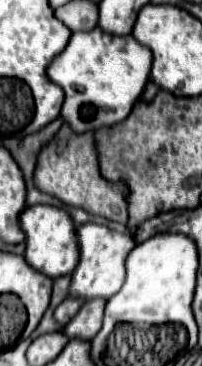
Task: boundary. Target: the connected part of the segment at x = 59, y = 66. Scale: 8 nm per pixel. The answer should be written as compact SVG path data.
M100 26L90 32L74 32L64 52L60 52L48 66L50 80L66 92L62 118L78 134L122 122L150 78L150 64L150 48L138 44L130 34L114 36Z

